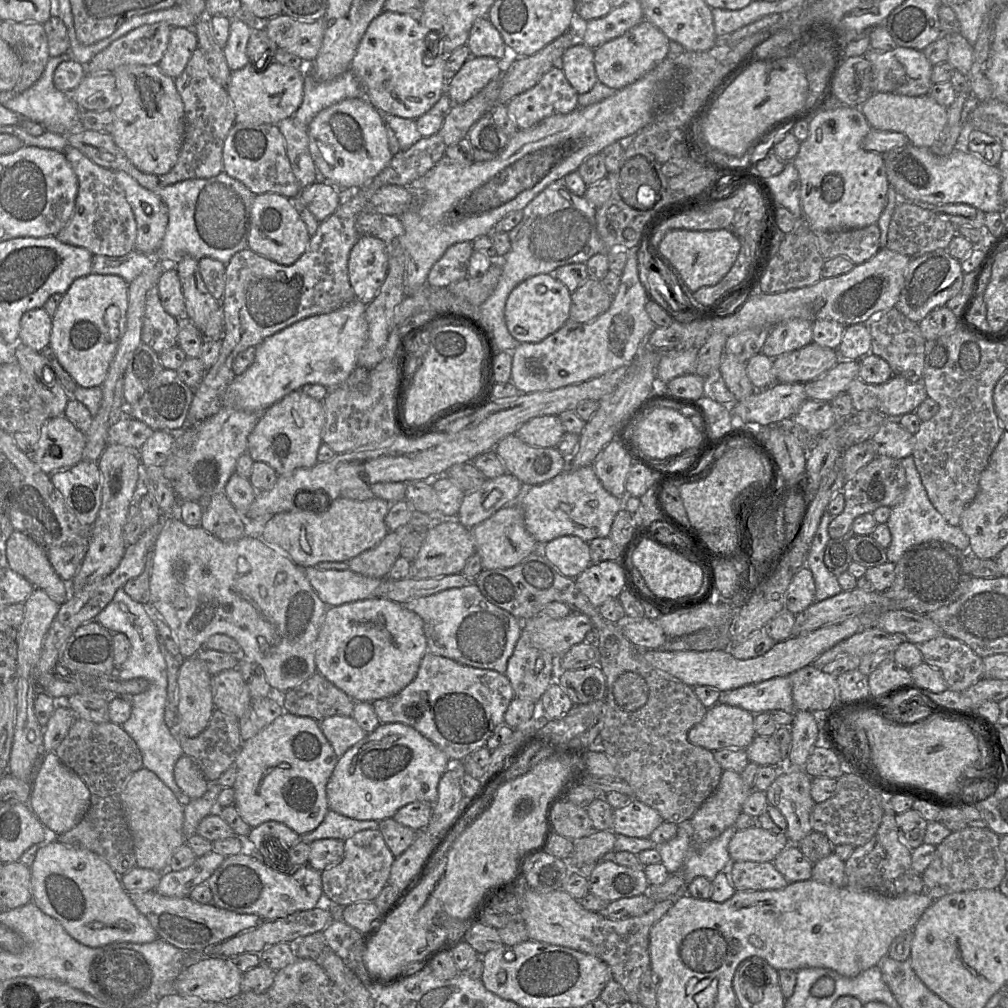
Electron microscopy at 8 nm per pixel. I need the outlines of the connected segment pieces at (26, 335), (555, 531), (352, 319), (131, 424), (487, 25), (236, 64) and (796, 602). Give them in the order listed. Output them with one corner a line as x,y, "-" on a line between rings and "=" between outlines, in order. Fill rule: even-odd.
42,307
26,311
20,320
19,343
40,352
49,346
52,317
=
593,465
579,469
567,468
542,484
524,486
518,501
524,514
526,530
540,545
561,537
577,536
585,542
609,537
616,514
623,509
625,498
618,498
605,490
596,476
=
355,299
349,304
326,314
301,319
265,338
255,348
253,363
240,375
235,375
224,394
224,406
263,413
285,395
300,390
306,384
321,384
329,389
342,385
356,367
356,359
368,337
366,306
=
121,417
108,431
107,444
139,450
154,430
133,417
=
487,16
474,22
466,45
474,57
492,57
504,62
510,56
509,47
=
232,18
228,42
223,51
230,70
242,69
250,63
247,45
251,35
250,27
239,18
=
801,568
793,577
786,591
786,608
793,614
799,614
815,601
815,582
812,572

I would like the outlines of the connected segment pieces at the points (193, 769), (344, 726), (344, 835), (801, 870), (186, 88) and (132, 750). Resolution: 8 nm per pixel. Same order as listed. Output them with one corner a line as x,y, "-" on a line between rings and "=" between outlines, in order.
185,754
175,763
173,774
180,790
188,795
191,800
203,796
210,784
203,776
198,765
=
334,715
319,725
338,758
367,735
352,716
=
329,809
322,823
314,831
300,836
301,841
307,844
327,838
345,841
361,830
378,829
379,823
380,821
375,820
352,819
=
789,844
772,863
788,883
812,878
813,864
803,855
797,844
=
199,47
194,51
182,74
175,79
175,85
184,105
185,129
176,164
168,173
158,176
163,186
188,179
208,179
223,172
224,142
236,123
235,109
226,87
210,75
=
76,718
54,752
82,779
90,792
90,806
81,821
71,830
57,835
55,840
88,849
102,857
118,876
125,875
136,866
136,856
120,795
128,778
142,767
142,756
136,743
119,724

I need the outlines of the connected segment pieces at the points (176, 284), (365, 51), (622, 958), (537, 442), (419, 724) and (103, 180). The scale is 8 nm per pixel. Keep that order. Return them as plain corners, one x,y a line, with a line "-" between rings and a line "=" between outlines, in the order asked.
168,266
157,283
157,289
164,310
174,318
186,315
186,307
181,283
173,266
=
382,11
372,20
363,35
350,69
359,80
368,102
383,115
416,120
428,113
445,93
447,86
444,78
446,56
441,54
434,58
425,58
427,52
425,39
429,32
428,28
421,25
419,20
411,15
=
524,880
507,890
520,897
519,913
525,921
528,938
572,948
601,959
610,967
612,978
624,988
627,1001
633,1005
640,1004
638,991
641,977
650,967
650,930
672,907
672,901
657,901
653,909
641,916
611,920
583,908
578,900
564,890
540,893
525,885
=
557,415
535,417
521,426
515,435
531,447
557,447
565,430
=
427,652
415,678
398,694
372,702
380,723
404,723
416,729
442,750
450,761
462,761
484,747
494,730
504,723
504,714
515,697
505,674
458,663
450,658
=
71,145
65,148
64,155
77,176
78,194
72,217
55,237
63,243
82,247
92,255
121,257
135,250
136,220
114,171
97,165

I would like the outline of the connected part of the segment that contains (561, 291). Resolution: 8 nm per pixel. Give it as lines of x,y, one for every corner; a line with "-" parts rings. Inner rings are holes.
537,274
518,284
505,304
505,322
510,334
520,343
539,343
569,321
572,293
554,277

